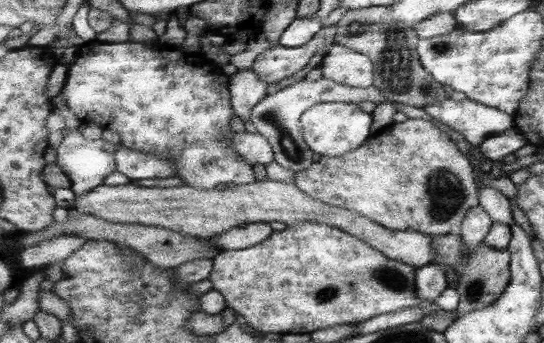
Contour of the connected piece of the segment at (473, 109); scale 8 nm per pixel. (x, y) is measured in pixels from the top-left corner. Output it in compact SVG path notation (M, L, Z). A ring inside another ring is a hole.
M449 98L442 104L428 105L424 109L438 122L463 134L476 148L486 140L516 127L516 115L509 115L468 98L464 102Z

